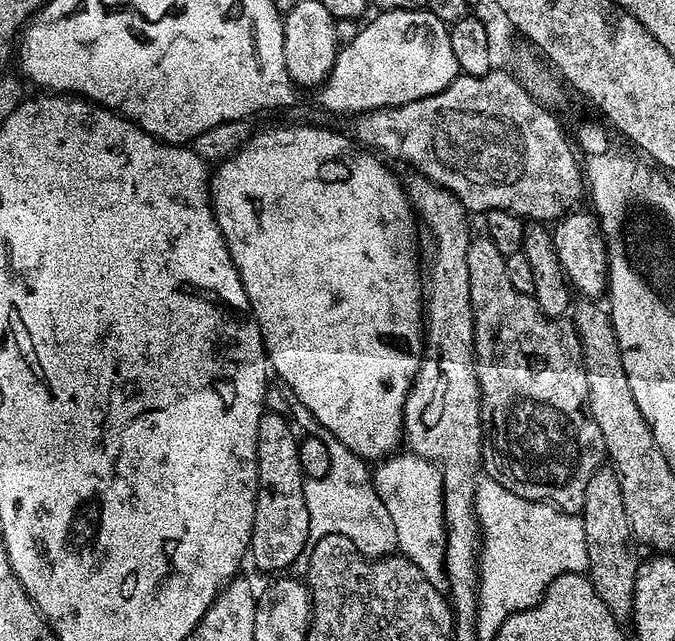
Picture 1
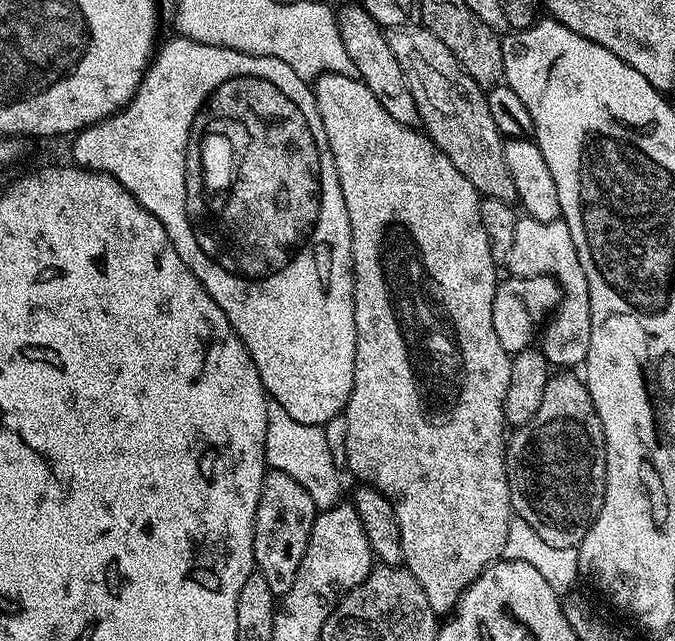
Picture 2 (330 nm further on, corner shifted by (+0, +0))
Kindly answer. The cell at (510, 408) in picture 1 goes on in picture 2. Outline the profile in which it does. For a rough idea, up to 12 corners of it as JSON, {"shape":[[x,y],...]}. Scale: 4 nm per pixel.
{"shape":[[549,375],[507,437],[512,511],[575,549],[606,486],[602,422],[579,375]]}

